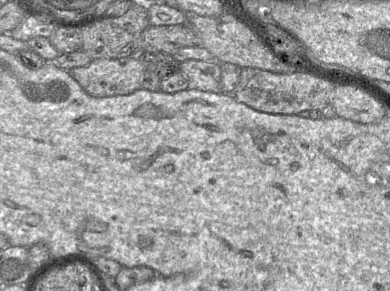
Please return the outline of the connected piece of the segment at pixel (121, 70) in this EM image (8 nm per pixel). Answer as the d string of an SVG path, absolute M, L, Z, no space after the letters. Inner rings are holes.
M139 56L94 59L86 66L67 70L93 97L129 95L141 88L145 66Z

